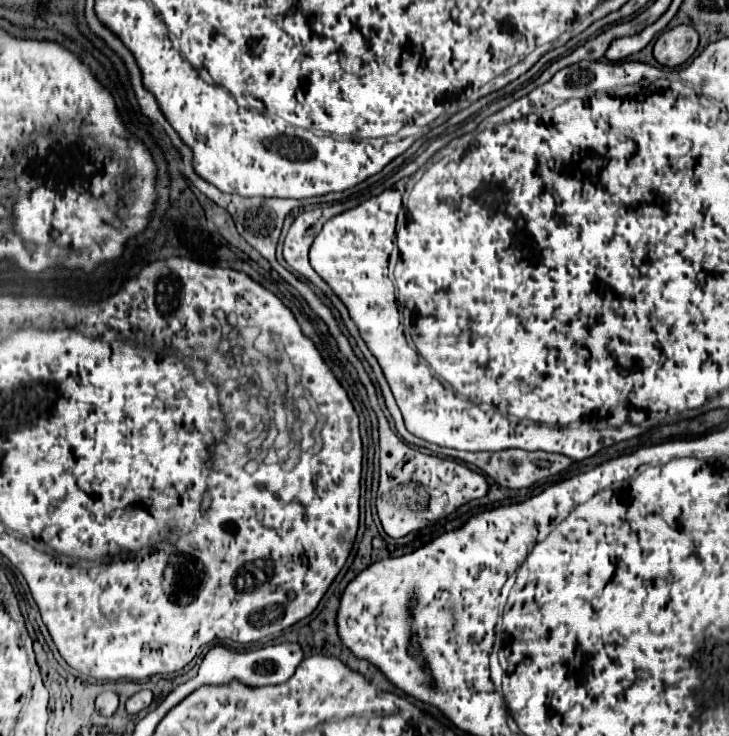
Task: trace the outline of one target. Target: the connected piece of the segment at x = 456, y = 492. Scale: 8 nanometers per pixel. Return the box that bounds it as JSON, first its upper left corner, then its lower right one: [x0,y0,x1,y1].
[376,406,488,538]

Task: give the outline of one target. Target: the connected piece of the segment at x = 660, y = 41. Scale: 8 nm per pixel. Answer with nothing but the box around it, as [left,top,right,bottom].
[654,26,698,68]

